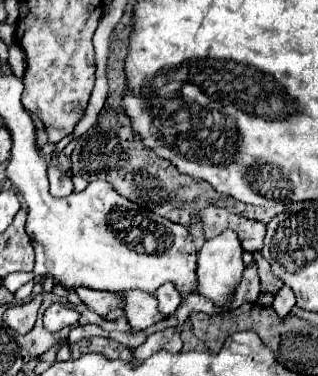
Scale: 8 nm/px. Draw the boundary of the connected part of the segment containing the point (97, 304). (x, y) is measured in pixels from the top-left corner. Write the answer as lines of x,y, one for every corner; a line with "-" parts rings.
77,286
75,292
87,308
91,308
93,312
97,312
101,316
105,316
107,312
121,306
121,298
115,292
97,292
97,290
89,290
85,286

